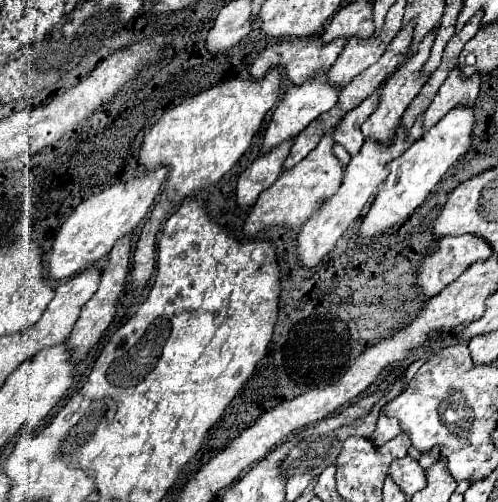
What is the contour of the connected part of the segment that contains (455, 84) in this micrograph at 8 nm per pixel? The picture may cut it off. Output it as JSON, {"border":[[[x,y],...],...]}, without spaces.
{"border":[[[454,69],[448,75],[448,79],[444,81],[444,85],[440,87],[440,91],[436,93],[436,97],[430,103],[430,107],[426,109],[426,113],[422,115],[424,131],[434,127],[456,105],[458,107],[472,107],[476,97],[478,97],[478,89],[480,89],[480,77],[478,75],[474,75],[470,79],[462,79],[458,69]]]}

